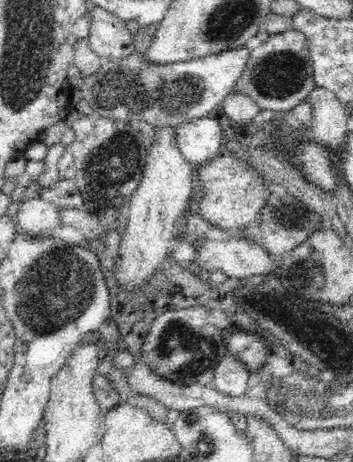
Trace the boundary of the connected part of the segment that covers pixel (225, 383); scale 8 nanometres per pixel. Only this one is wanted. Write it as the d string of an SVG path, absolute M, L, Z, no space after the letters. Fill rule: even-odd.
M225 353L215 368L212 386L229 396L243 396L247 391L249 369L239 357Z

